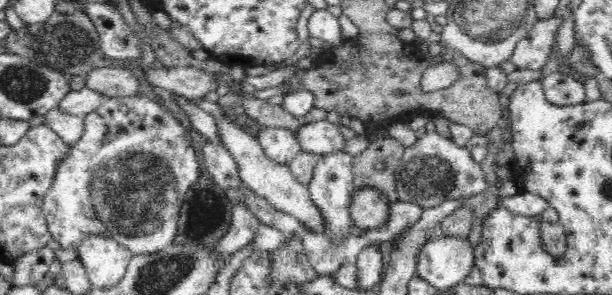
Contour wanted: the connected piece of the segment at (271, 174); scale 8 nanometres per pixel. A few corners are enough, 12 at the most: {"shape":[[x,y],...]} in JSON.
{"shape":[[197,104],[215,118],[243,185],[275,209],[323,232],[321,210],[288,164],[264,153],[258,138],[224,114]]}

